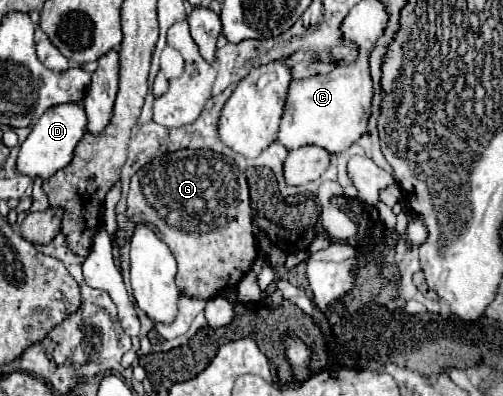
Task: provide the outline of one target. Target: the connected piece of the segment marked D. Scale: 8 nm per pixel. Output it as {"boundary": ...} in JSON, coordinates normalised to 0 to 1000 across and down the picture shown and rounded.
{"boundary":[[[113,263],[97,273],[66,318],[58,333],[54,354],[38,369],[38,394],[34,394],[34,429],[50,444],[62,449],[101,449],[113,429],[129,424],[145,404],[145,379],[161,343],[173,328],[173,288],[169,273],[157,263]]]}

